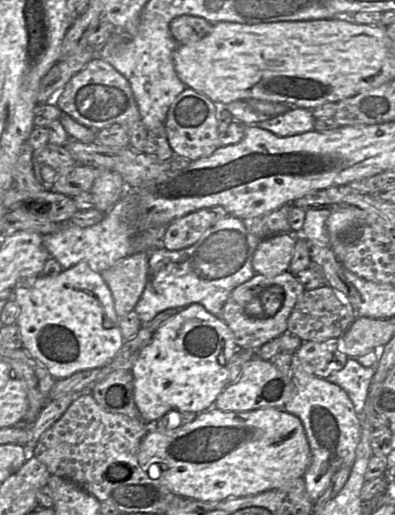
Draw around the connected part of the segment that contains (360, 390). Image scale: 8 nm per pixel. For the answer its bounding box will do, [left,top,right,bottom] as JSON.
[325,358,376,412]

